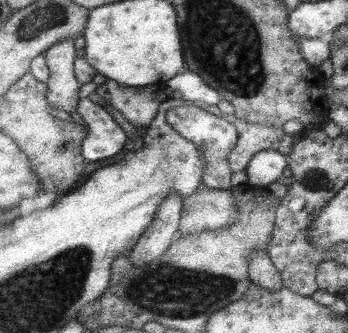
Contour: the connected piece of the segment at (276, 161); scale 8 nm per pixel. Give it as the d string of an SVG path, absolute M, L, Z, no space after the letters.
M265 149L251 157L244 169L248 185L266 187L283 173L287 158L274 149Z

